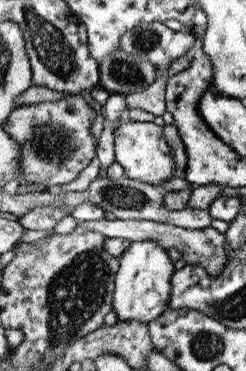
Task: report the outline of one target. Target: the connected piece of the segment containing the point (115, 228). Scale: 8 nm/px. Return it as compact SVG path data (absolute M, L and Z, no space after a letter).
M103 220L78 221L78 225L83 225L93 231L98 231L106 237L129 239L129 241L154 241L161 244L169 251L173 251L175 256L182 256L186 259L186 264L198 264L207 269L211 275L219 275L227 266L226 237L224 233L215 230L212 226L190 230L181 228L168 223L154 222L149 220Z

